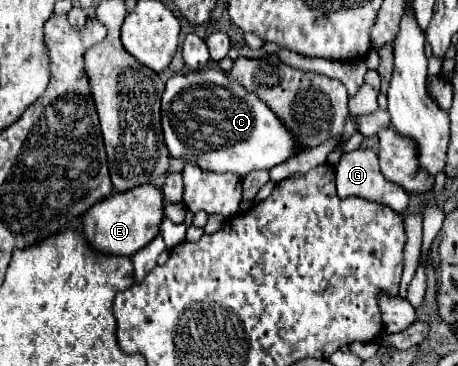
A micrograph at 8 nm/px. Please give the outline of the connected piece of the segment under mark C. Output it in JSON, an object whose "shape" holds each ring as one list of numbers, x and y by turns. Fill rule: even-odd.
{"shape":[[216,68,178,74,166,82,162,96,162,128,170,156,198,164,202,170,234,172,238,176,246,176,252,170,270,170,294,156,300,146,284,122,280,122,268,104,264,104,264,100,252,92,246,92,238,80,232,80,226,72]]}

